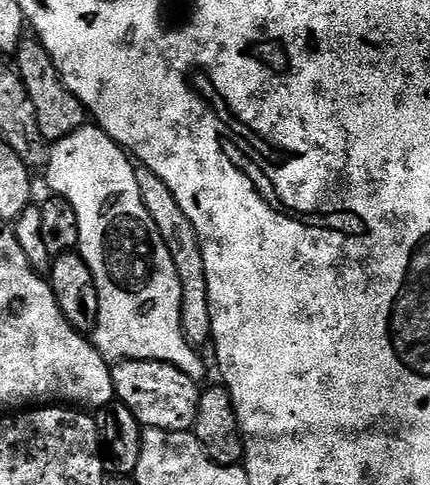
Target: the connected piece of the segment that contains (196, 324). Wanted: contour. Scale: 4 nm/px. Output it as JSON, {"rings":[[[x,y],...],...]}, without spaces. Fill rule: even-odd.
{"rings":[[[136,169],[137,184],[141,188],[141,200],[145,200],[145,208],[149,208],[149,216],[153,216],[153,224],[157,224],[157,232],[165,240],[165,248],[169,248],[169,256],[173,256],[173,265],[177,268],[177,280],[181,280],[181,328],[183,335],[191,341],[192,346],[203,348],[212,341],[211,317],[209,316],[209,280],[205,280],[205,260],[201,256],[201,244],[197,240],[197,232],[193,224],[189,224],[189,216],[181,212],[177,200],[165,188],[165,184],[157,175],[148,170]]]}

